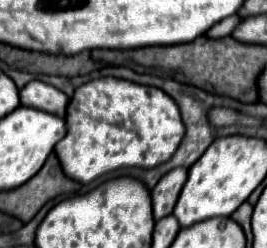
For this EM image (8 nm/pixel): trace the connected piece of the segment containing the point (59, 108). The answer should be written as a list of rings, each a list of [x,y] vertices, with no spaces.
[[[33,80],[19,92],[19,96],[21,96],[23,106],[31,106],[31,108],[51,112],[55,116],[65,118],[69,98],[65,96],[65,92],[61,92],[59,88],[55,88],[47,82]]]

